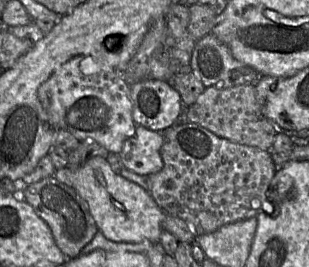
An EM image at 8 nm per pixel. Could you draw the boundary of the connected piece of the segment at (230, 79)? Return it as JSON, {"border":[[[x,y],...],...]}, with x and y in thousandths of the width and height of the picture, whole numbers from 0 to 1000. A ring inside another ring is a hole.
{"border":[[[686,124],[631,157],[612,255],[663,326],[748,330],[825,315],[845,285],[825,258],[767,225],[741,176]]]}

